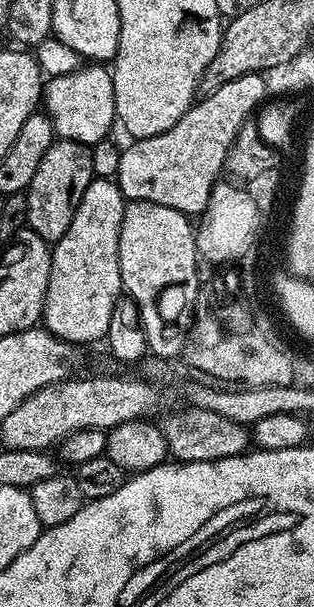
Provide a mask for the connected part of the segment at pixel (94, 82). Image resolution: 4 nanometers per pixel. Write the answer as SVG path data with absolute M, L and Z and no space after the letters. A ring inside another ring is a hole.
M82 65L71 73L63 73L63 77L55 77L54 79L49 79L43 87L43 111L44 114L48 115L54 132L56 132L56 134L62 139L74 139L76 143L92 145L101 139L110 138L112 131L109 130L111 130L112 127L115 127L115 120L117 117L117 110L115 109L115 89L113 88L113 77L110 68L105 65Z

